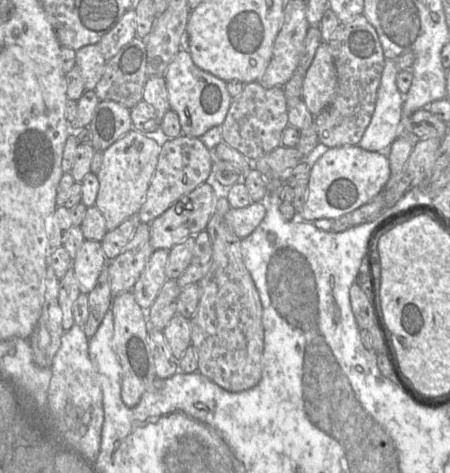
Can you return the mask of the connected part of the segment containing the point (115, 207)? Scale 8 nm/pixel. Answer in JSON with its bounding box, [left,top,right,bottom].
[95,129,161,231]

